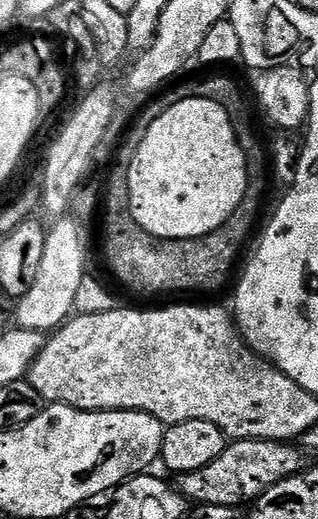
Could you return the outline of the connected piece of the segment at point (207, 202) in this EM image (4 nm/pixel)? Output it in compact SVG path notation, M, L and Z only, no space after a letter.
M191 97L185 101L171 102L165 108L164 113L158 115L158 119L154 119L154 123L150 123L150 127L144 132L143 137L139 138L137 145L140 146L137 147L136 154L128 161L128 209L132 212L132 218L138 223L138 227L142 227L150 235L167 240L172 240L175 237L200 237L203 233L209 233L222 227L222 223L226 223L226 219L230 219L230 215L248 193L248 161L236 138L232 120L228 118L227 111L217 101Z

